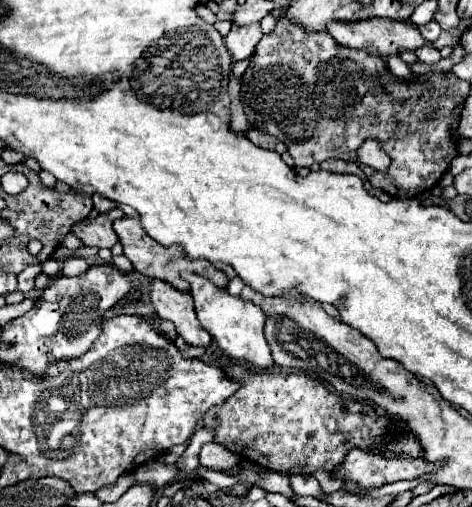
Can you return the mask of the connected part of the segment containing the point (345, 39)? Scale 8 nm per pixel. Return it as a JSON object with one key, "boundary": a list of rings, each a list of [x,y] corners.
{"boundary":[[[368,18],[362,22],[328,22],[328,34],[340,44],[356,50],[368,50],[380,58],[404,50],[416,50],[426,40],[412,24],[386,18]]]}

